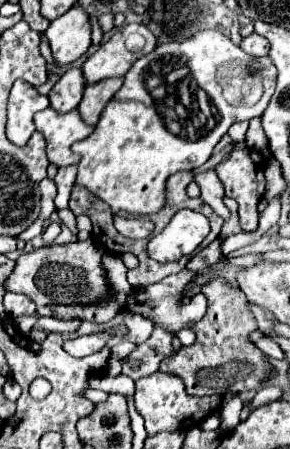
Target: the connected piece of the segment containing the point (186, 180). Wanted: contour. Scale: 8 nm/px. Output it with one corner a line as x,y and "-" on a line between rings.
191,171
175,173
173,177
169,177
165,207
163,207
159,213
151,215
149,219
155,223
155,233
159,233
159,231
171,221
171,217
173,217
177,211
181,211
181,209
201,211
201,213
209,219
209,223
211,223
211,231
209,231
209,235
207,235
207,239
201,243
201,247
199,247
199,249
203,249
205,245
209,245
211,241
215,241
215,239
219,237
219,231
221,231
223,221
221,221
221,217
217,217
217,215
213,213
213,209
211,209
201,197
195,197
195,199
193,199
193,197
187,195
187,185
189,185
191,181
193,181
193,173
191,173

